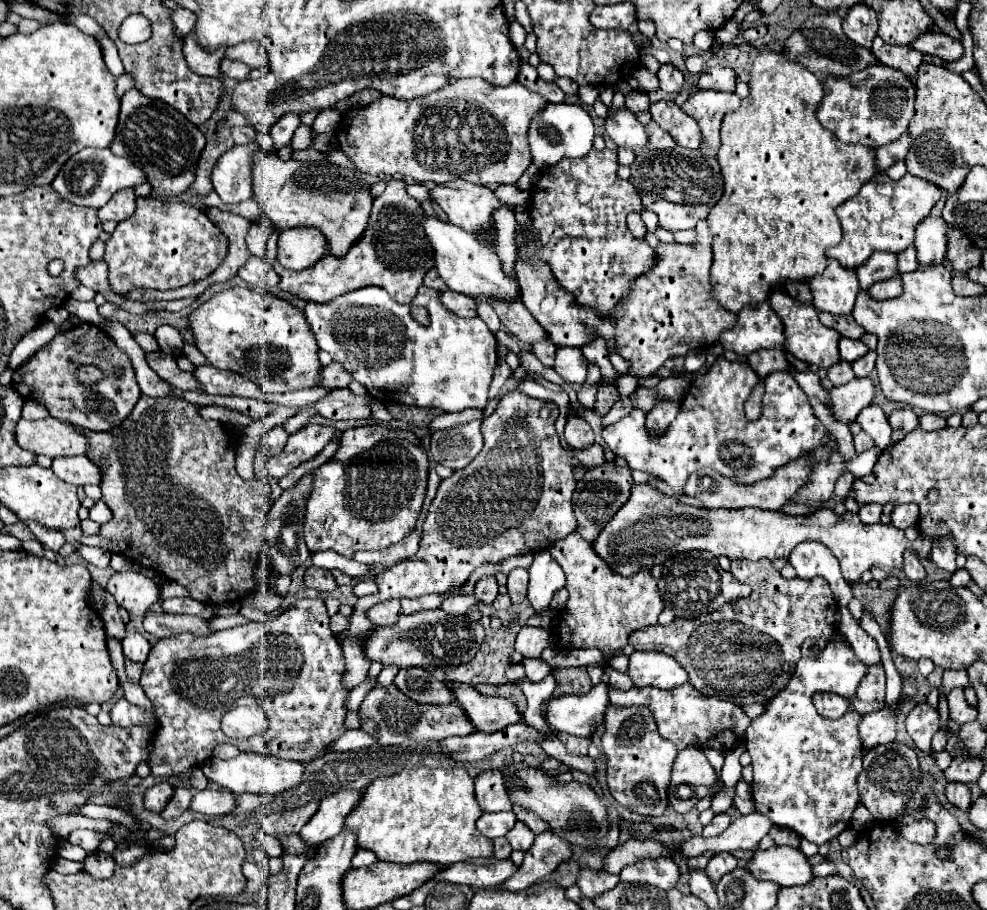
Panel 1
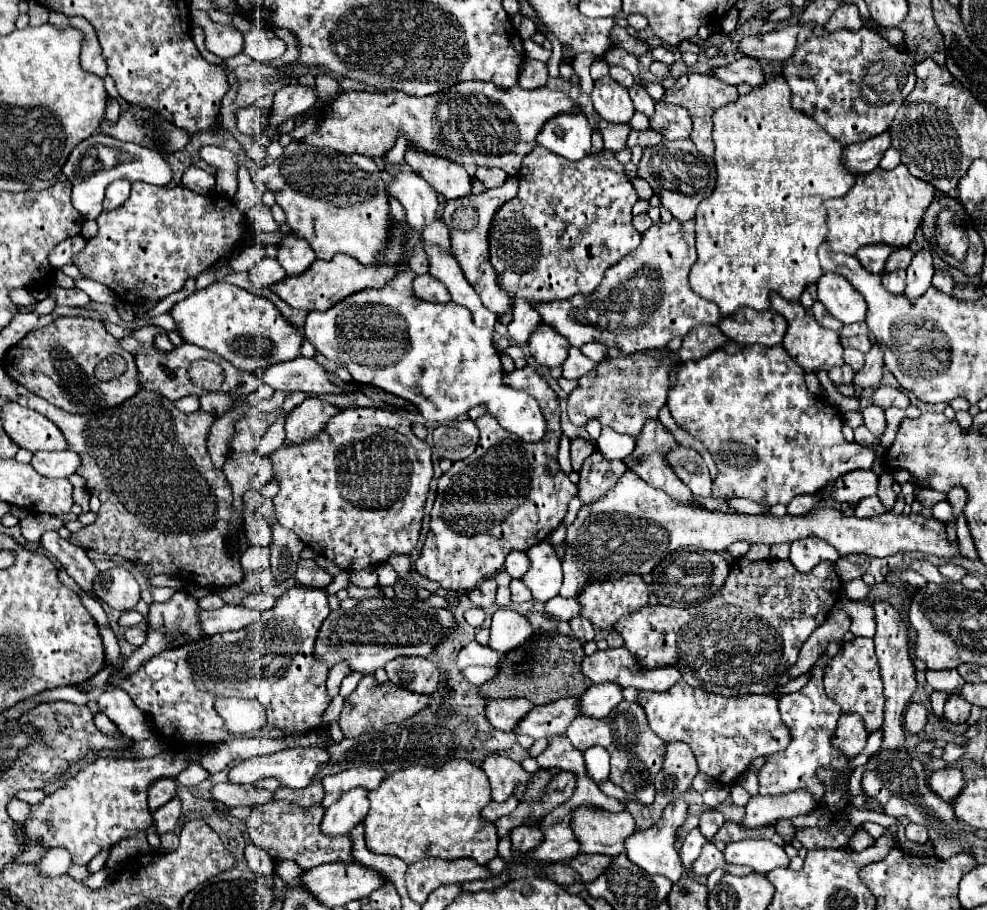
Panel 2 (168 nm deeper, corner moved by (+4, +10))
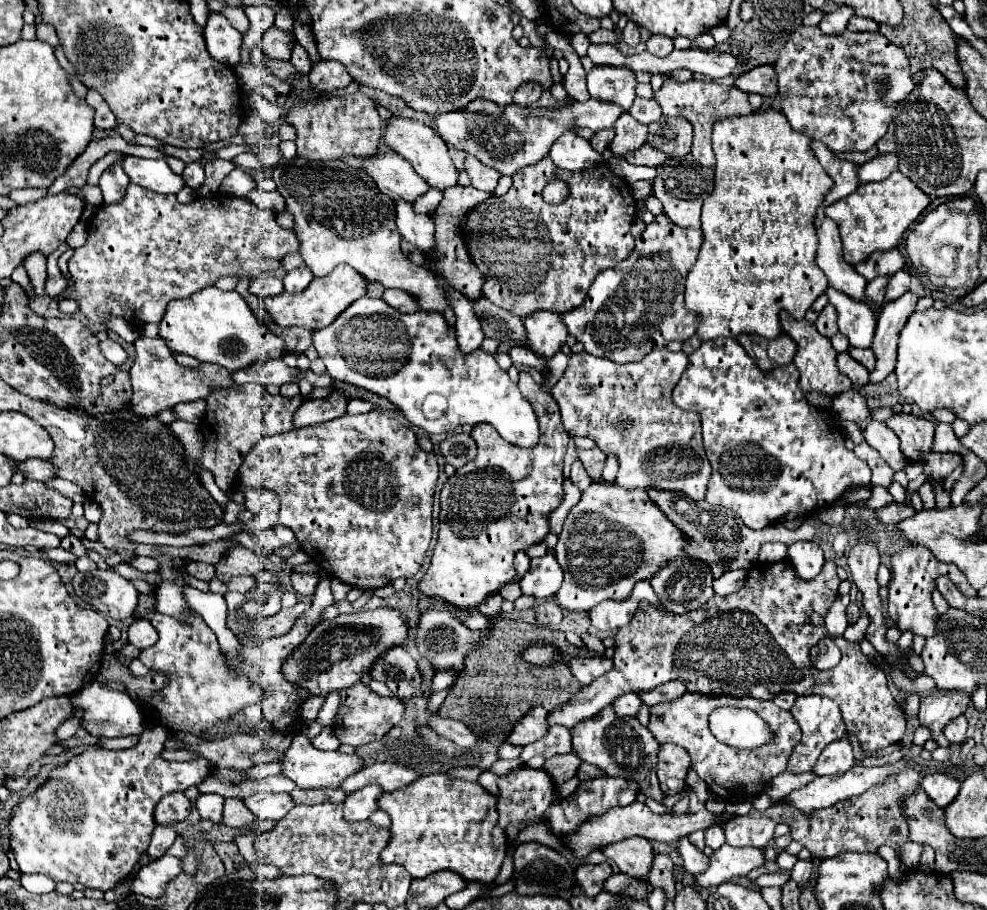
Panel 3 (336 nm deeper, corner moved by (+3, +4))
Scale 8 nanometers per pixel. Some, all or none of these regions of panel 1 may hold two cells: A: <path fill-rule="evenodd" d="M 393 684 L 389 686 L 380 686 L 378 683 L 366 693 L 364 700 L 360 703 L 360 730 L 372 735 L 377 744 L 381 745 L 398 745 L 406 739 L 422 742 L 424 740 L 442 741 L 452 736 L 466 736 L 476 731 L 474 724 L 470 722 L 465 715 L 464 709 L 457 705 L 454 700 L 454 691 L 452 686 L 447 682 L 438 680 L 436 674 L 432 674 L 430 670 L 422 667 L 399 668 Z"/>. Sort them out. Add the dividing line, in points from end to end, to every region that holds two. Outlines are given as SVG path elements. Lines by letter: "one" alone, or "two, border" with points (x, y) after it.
A: two, border (393, 684), (410, 698), (423, 703), (442, 704), (454, 700)

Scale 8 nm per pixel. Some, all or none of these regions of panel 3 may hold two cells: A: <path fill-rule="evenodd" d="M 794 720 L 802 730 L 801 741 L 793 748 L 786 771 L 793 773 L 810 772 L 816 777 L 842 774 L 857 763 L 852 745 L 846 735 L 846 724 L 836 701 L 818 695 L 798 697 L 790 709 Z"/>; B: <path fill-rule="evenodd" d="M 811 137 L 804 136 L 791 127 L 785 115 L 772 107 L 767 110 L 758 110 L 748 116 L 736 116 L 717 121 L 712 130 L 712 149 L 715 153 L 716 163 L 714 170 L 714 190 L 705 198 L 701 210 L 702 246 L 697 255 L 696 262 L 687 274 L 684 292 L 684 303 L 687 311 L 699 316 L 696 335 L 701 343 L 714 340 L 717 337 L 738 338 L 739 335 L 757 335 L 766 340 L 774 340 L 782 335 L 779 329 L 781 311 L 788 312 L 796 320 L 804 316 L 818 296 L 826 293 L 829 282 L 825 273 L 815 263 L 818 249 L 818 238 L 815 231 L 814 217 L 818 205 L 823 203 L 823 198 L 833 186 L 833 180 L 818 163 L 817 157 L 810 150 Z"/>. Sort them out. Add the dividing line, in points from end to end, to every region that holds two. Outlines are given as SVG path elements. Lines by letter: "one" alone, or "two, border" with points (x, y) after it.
A: two, border (845, 737), (842, 736), (831, 741), (820, 752), (810, 771)
B: one

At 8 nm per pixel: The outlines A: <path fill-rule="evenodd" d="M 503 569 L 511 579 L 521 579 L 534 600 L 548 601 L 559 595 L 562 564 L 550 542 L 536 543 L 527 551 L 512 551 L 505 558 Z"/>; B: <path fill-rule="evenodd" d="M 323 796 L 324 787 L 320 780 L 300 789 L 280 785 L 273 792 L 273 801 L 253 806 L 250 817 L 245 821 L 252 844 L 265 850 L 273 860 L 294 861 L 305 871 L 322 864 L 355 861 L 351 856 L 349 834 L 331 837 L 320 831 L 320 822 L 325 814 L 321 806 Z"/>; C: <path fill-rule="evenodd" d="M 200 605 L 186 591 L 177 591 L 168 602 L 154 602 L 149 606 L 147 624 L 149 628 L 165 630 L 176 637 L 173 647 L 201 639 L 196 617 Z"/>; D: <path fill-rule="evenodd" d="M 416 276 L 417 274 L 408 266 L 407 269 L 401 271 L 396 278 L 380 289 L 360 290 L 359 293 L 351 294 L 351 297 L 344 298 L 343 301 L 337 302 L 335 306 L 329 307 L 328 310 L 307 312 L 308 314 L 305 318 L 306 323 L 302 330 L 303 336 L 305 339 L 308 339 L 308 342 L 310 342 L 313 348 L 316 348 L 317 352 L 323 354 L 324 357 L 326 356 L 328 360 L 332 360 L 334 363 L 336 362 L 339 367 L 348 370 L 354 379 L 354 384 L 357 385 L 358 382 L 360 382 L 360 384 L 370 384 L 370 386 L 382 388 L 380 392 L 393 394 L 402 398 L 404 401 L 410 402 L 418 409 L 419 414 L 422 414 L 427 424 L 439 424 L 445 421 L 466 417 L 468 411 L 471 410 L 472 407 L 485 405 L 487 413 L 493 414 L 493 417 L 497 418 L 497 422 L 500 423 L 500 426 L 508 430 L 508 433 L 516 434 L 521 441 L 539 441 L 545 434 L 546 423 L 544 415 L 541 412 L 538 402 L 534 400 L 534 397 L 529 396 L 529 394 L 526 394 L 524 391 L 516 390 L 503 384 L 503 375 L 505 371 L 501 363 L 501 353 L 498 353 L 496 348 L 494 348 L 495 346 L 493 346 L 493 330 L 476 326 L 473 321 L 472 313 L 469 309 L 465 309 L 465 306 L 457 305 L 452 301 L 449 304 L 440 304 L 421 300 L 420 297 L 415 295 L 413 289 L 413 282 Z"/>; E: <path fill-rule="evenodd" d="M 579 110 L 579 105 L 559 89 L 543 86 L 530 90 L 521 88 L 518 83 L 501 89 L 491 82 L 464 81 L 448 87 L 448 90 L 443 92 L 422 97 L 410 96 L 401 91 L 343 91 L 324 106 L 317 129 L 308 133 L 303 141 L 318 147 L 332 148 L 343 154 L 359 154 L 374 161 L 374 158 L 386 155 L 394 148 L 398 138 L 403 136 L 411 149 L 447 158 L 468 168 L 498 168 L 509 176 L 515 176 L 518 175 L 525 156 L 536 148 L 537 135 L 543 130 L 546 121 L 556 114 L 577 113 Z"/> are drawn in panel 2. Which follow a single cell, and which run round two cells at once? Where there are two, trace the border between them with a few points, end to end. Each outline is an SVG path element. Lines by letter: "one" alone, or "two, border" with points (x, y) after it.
A: two, border (526, 551), (528, 568), (521, 576), (521, 579)
B: two, border (273, 801), (289, 801), (302, 808), (320, 803)
C: one
D: one
E: one

